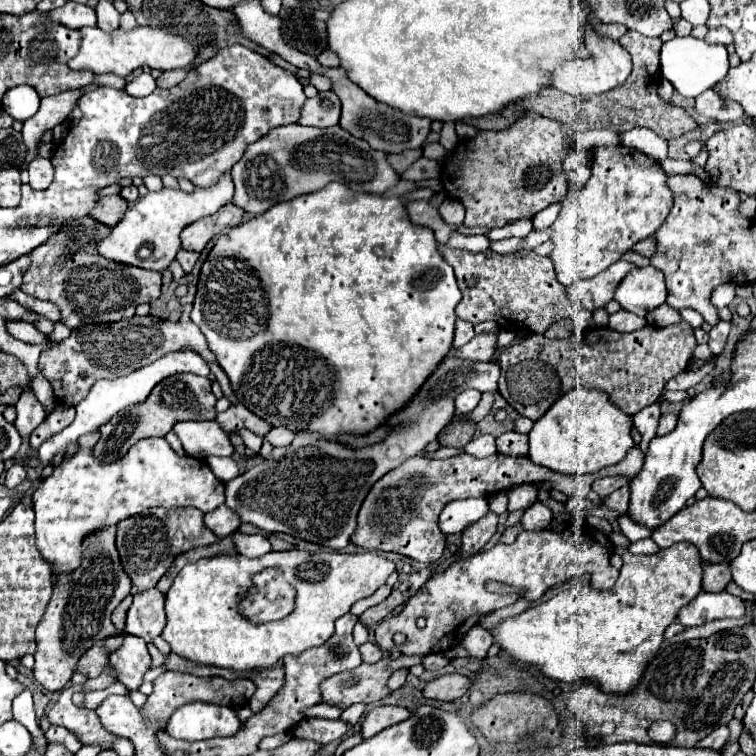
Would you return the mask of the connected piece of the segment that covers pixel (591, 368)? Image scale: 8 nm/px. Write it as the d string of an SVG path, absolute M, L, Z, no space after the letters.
M688 322L664 328L644 326L628 334L620 334L610 328L594 328L592 344L578 342L578 336L550 340L542 334L530 334L502 350L498 358L502 368L498 392L518 414L530 420L544 416L546 410L574 386L604 390L622 412L634 416L660 398L664 384L670 378L688 368L696 346L694 330Z

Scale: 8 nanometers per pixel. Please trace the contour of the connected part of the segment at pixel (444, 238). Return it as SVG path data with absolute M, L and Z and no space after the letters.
M408 202L406 204L406 212L408 212L408 218L410 218L412 224L430 228L440 244L448 242L452 228L440 218L438 208L430 206L428 202Z

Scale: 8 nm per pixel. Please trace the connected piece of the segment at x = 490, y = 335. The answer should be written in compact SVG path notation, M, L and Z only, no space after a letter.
M482 332L482 334L476 334L460 350L454 350L454 354L460 358L468 358L468 360L488 362L492 360L496 352L496 340L498 340L498 332Z

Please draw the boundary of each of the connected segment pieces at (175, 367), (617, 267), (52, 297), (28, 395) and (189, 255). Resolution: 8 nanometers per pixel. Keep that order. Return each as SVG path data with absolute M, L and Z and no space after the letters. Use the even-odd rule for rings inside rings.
M178 350L178 352L172 352L172 354L166 354L166 356L158 358L156 362L152 362L152 364L148 364L148 366L144 366L144 368L140 368L140 370L128 374L128 376L122 376L122 378L116 378L116 380L100 380L100 382L96 382L96 384L90 388L88 396L76 406L76 418L74 418L74 422L72 422L70 426L66 426L62 432L58 432L58 434L54 434L54 436L50 436L48 440L42 442L42 446L40 446L40 450L38 450L40 460L42 460L44 464L52 462L54 456L56 456L56 452L66 450L68 444L76 444L78 436L98 430L98 428L100 428L102 424L106 424L106 420L110 420L110 416L114 416L116 412L124 410L124 408L128 408L128 406L134 406L134 404L144 402L144 400L148 398L150 390L152 390L160 380L164 380L164 378L168 378L168 376L172 376L172 374L180 374L180 372L192 372L192 374L198 374L198 376L208 376L208 374L210 374L210 368L208 368L208 364L204 362L204 358L202 358L200 354L196 354L196 352L192 352L192 350Z
M618 260L616 264L612 264L606 272L600 272L598 276L582 282L576 282L566 288L568 300L572 302L576 300L578 306L582 306L585 310L596 310L606 306L612 298L614 298L614 290L616 284L620 284L620 280L632 270L634 266Z
M80 218L76 220L76 226L72 226L70 230L68 226L64 226L60 232L52 234L46 244L30 252L32 266L24 274L22 292L38 300L48 300L58 304L62 322L72 330L80 328L82 324L108 324L108 322L118 322L122 318L132 318L138 304L152 302L160 296L160 286L162 286L160 272L132 268L132 266L118 266L114 262L96 262L96 242L106 238L108 234L110 234L110 228L100 224L94 218Z
M22 392L20 400L16 404L16 410L18 410L18 418L16 418L14 426L22 438L30 436L32 430L46 418L46 412L34 392Z
M180 250L180 252L178 252L178 256L176 256L176 260L178 260L178 262L180 262L180 266L184 268L184 272L192 272L192 268L194 268L194 264L196 264L198 256L200 256L200 254L196 254L196 252Z

